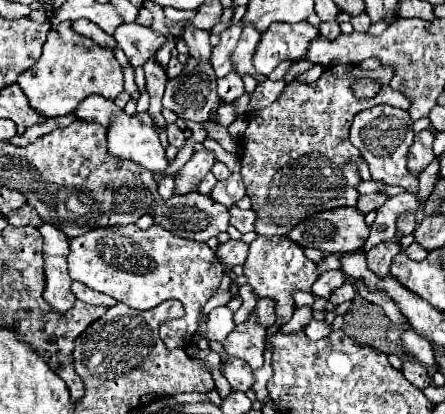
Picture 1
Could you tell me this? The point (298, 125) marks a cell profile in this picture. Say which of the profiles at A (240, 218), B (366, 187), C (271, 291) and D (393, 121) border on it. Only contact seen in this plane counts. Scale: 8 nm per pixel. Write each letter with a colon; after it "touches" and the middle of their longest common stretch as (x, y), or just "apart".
A: touches (255, 218)
B: touches (357, 189)
C: touches (272, 236)
D: touches (363, 110)

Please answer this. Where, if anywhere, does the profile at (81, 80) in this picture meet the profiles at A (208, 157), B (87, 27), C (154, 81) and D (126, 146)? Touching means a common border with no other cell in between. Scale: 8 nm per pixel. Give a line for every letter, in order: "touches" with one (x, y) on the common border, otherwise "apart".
A: apart
B: touches (89, 38)
C: apart
D: apart

